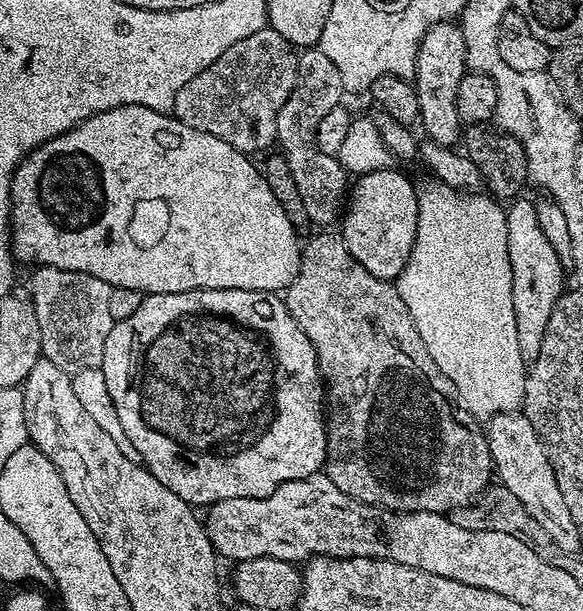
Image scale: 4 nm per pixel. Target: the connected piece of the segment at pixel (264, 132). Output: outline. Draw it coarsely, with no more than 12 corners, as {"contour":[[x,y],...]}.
{"contour":[[266,28],[179,88],[173,117],[257,156],[298,51]]}

